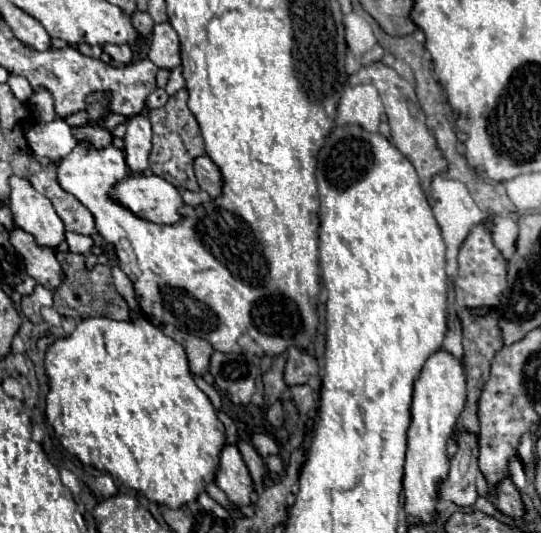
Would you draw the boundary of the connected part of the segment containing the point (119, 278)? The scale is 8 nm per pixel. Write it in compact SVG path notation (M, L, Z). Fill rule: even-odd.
M112 265L112 277L114 277L114 285L116 285L118 293L120 293L120 295L126 299L128 307L130 307L132 311L140 313L140 309L138 309L138 303L136 303L136 297L134 297L132 283L130 283L130 279L128 279L128 277L122 273L122 269L120 269L118 265Z

